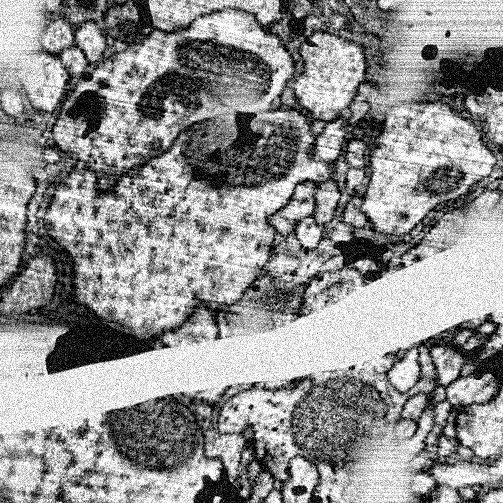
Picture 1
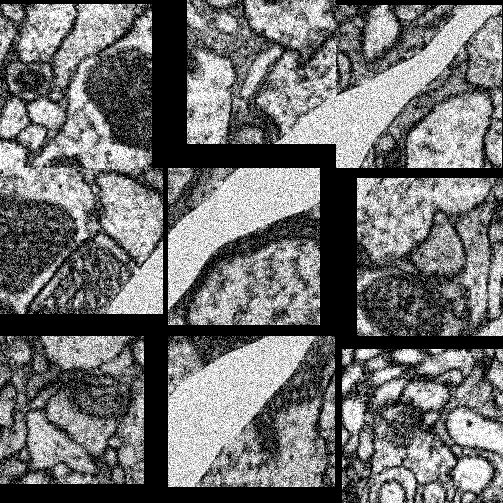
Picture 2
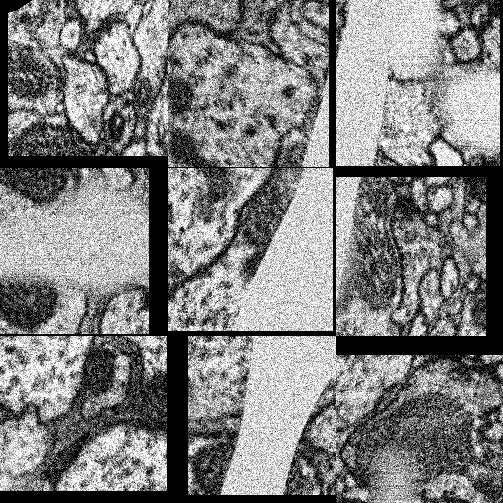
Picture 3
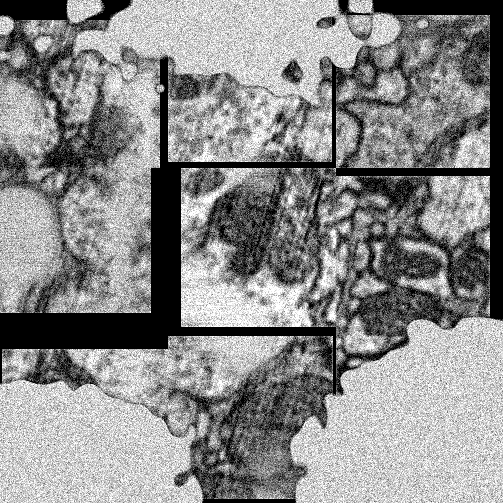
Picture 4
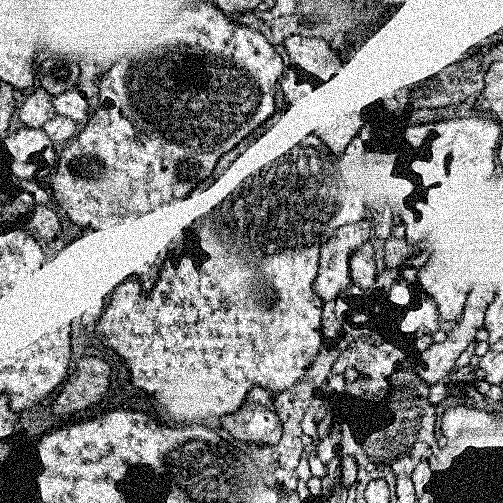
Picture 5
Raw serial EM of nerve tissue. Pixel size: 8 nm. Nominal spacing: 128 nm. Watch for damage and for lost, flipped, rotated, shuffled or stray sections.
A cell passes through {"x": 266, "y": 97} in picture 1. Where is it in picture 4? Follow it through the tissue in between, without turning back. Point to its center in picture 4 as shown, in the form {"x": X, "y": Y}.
{"x": 201, "y": 106}

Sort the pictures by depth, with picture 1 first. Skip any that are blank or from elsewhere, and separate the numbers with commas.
1, 5, 2, 3, 4

